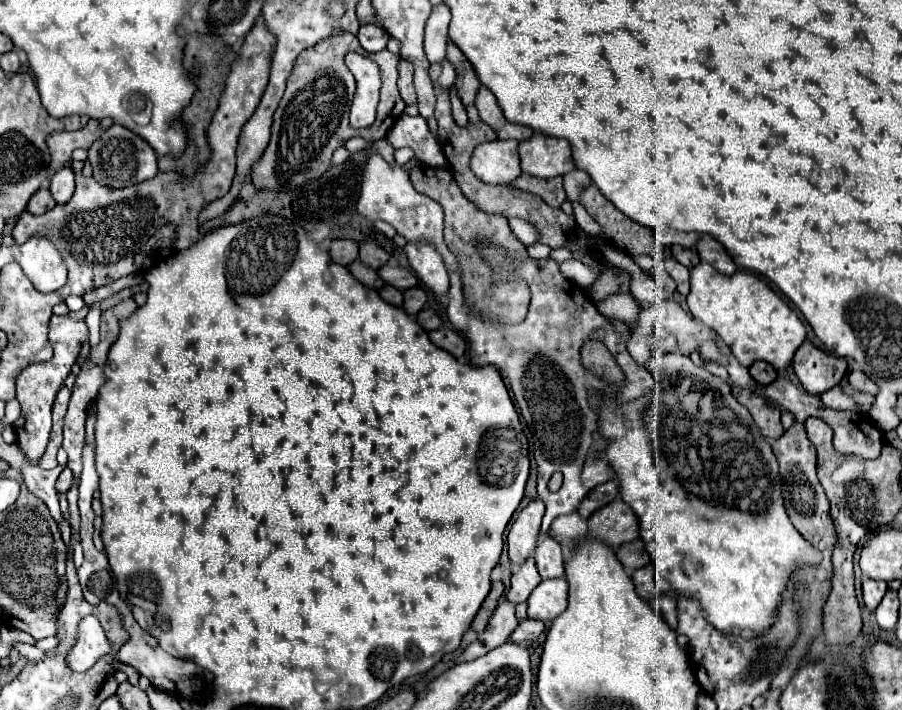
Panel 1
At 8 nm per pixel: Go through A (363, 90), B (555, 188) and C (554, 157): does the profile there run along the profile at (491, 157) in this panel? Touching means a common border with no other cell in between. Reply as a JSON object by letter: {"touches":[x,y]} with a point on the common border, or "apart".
{"A":"apart","B":{"touches":[516,178]},"C":{"touches":[519,157]}}

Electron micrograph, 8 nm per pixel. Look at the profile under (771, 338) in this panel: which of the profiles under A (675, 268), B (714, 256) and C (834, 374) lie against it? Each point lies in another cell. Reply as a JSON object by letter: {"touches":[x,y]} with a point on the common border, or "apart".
{"A":{"touches":[688,283]},"B":{"touches":[718,270]},"C":{"touches":[796,350]}}

